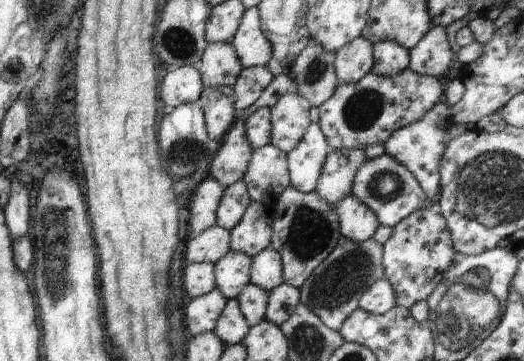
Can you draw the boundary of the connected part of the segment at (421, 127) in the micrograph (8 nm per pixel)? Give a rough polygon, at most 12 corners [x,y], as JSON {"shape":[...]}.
{"shape":[[441,101],[393,133],[385,155],[415,175],[433,202],[439,195],[443,139],[453,125]]}

